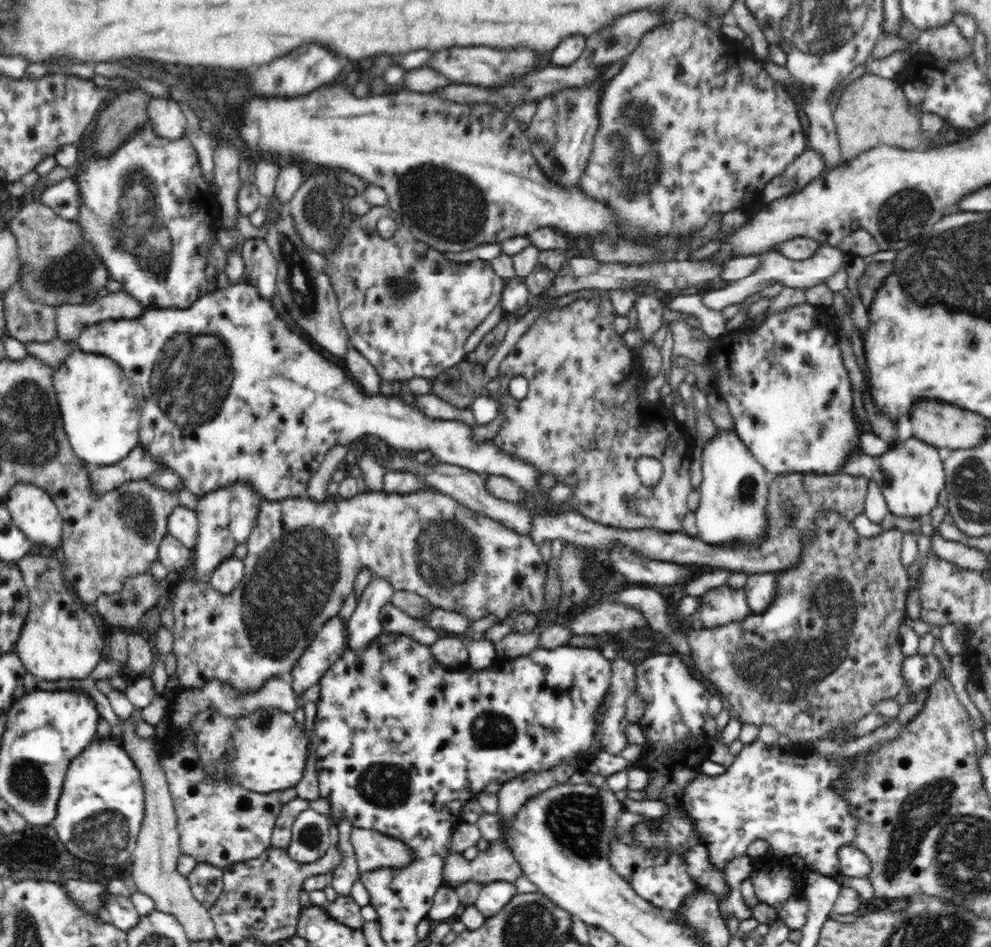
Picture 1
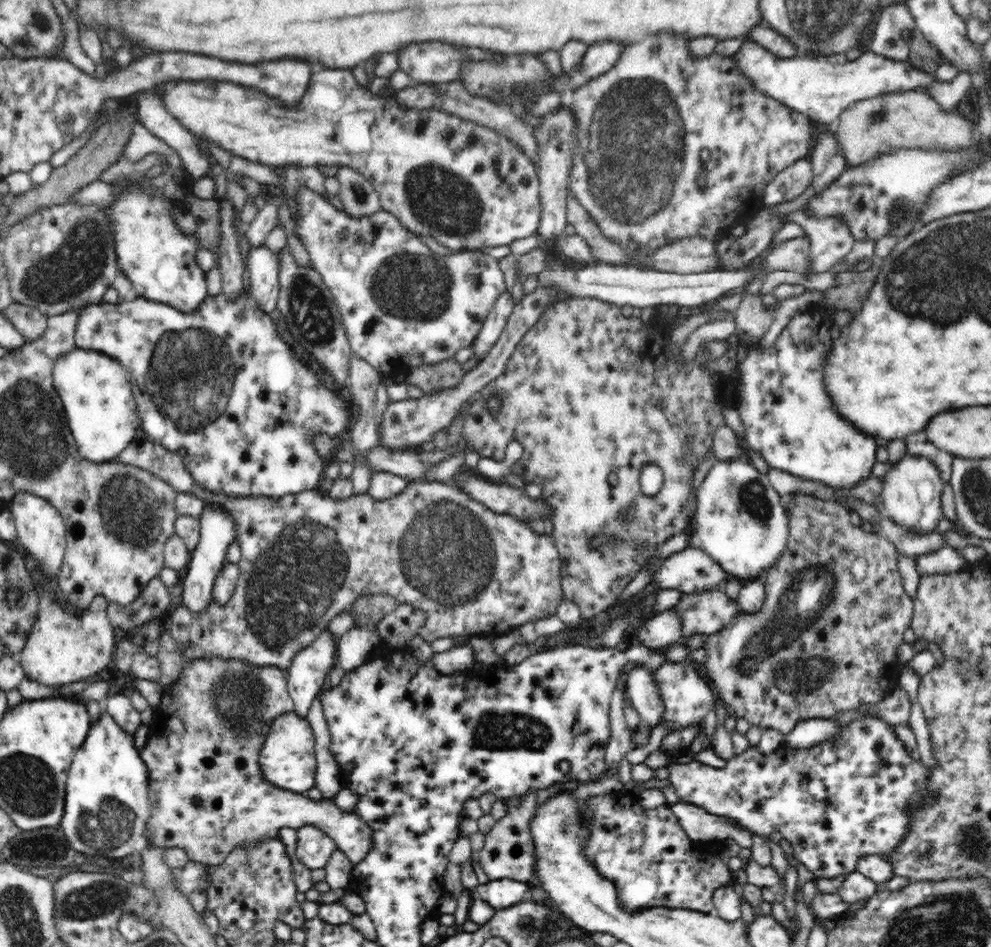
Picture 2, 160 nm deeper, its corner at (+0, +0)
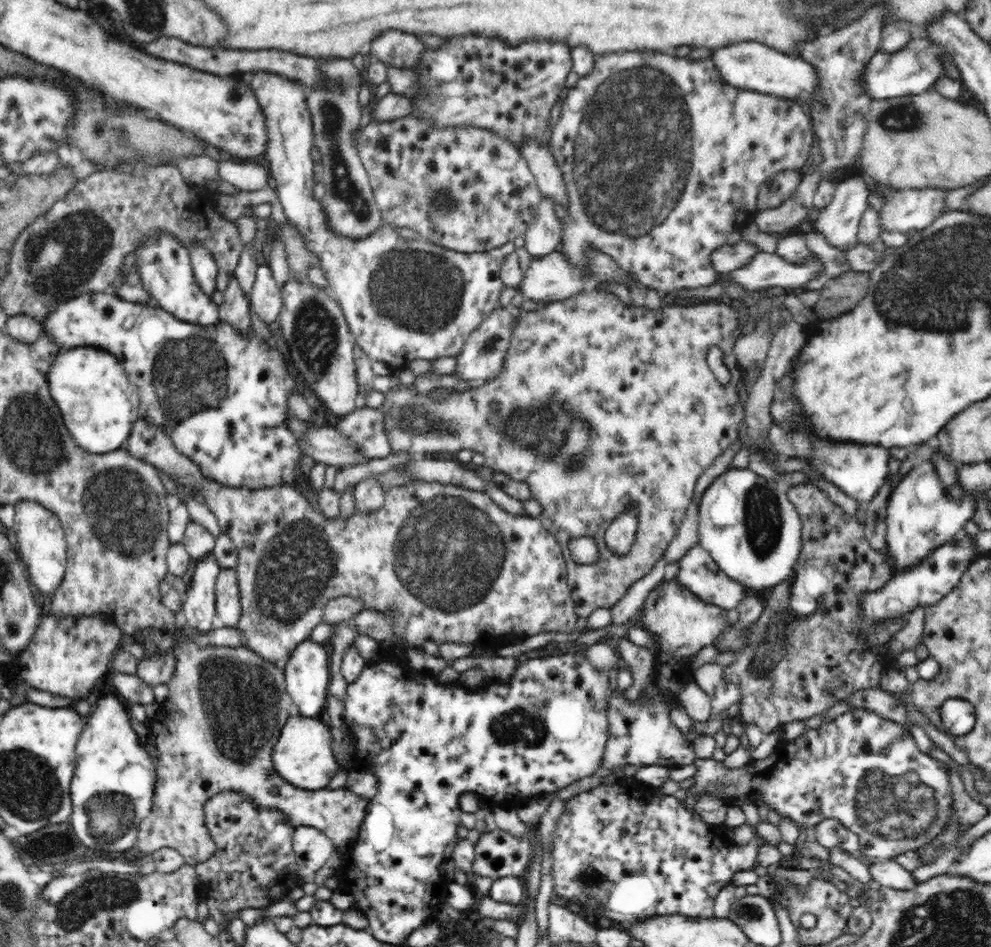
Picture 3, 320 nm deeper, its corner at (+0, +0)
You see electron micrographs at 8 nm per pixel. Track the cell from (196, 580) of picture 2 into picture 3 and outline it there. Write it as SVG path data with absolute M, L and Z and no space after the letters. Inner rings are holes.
M215 557L200 559L190 578L190 590L184 595L181 620L198 633L207 633L218 626L215 609L215 583L220 572Z

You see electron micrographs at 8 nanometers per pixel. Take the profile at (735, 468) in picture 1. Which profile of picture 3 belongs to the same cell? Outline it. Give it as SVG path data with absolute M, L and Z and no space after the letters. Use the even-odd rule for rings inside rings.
M748 467L727 468L726 472L709 484L701 496L698 536L699 545L709 553L725 575L744 587L764 592L768 588L784 584L784 580L789 580L789 584L792 584L793 564L800 560L802 524L800 515L787 497L786 487L776 480L761 477Z

